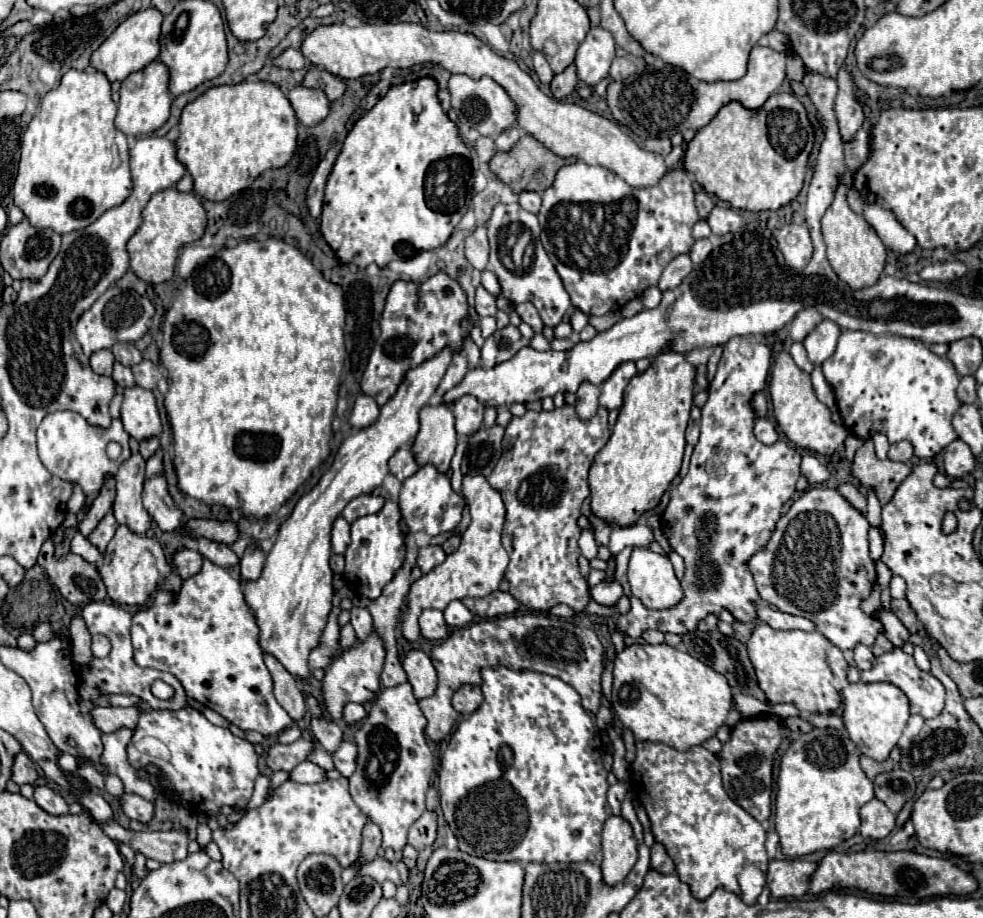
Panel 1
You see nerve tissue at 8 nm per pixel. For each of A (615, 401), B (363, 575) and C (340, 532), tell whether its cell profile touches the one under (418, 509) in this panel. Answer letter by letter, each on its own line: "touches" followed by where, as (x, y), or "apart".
A: apart
B: touches (399, 509)
C: apart

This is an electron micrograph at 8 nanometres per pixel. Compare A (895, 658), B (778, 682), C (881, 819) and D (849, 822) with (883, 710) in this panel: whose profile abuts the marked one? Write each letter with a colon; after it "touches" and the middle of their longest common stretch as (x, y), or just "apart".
A: touches (896, 687)
B: touches (841, 699)
C: apart
D: touches (853, 741)

